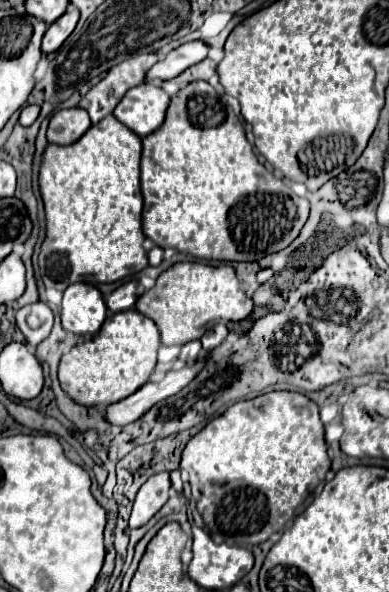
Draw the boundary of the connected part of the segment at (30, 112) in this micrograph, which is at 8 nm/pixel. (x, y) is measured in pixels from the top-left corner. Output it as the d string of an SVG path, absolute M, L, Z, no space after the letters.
M25 106L21 110L21 116L19 116L19 124L21 126L31 126L39 116L39 106Z

